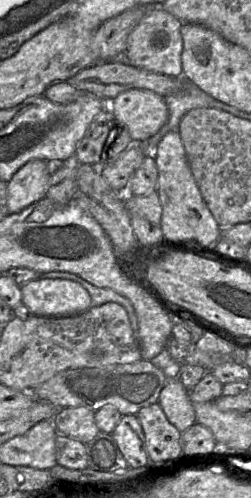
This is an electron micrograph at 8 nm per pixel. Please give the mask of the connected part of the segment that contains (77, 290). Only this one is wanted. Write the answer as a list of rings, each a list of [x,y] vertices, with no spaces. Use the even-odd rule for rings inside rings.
[[[37,279],[21,286],[22,303],[33,316],[68,317],[91,308],[91,297],[80,284],[66,279]]]

